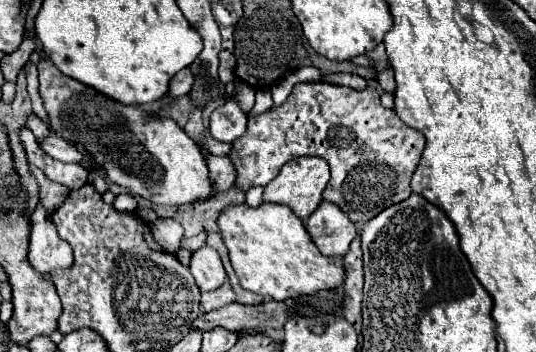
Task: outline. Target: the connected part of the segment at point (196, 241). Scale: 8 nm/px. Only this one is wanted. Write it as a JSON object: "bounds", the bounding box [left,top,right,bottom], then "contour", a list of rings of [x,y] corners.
{"bounds":[181,232,207,252],"contour":[[[201,232],[200,234],[191,237],[191,238],[183,238],[181,240],[181,246],[189,249],[192,252],[197,251],[199,248],[202,247],[203,243],[207,238],[206,232]]]}

